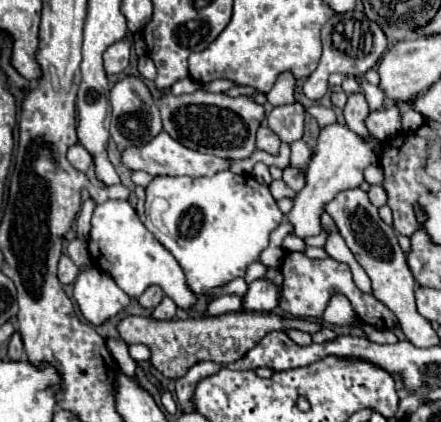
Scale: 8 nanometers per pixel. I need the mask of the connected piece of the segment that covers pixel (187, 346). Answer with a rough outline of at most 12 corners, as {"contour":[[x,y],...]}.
{"contour":[[276,313],[186,321],[126,317],[118,331],[170,379],[198,361],[234,363],[270,331],[320,323]]}

